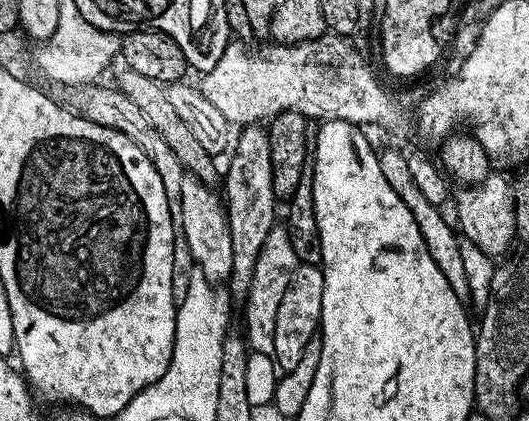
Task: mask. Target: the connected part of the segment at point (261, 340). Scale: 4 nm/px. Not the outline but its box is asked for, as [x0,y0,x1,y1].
[244,227,299,357]

